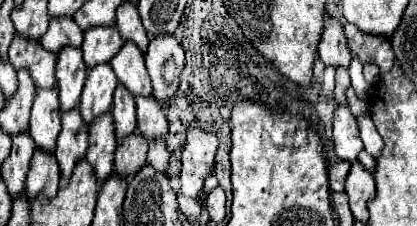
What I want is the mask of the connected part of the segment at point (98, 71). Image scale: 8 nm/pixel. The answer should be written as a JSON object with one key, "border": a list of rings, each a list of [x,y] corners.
{"border":[[[96,65],[96,69],[88,71],[86,85],[80,97],[80,113],[82,119],[90,125],[98,115],[110,111],[112,95],[118,81],[112,73],[110,65]]]}

